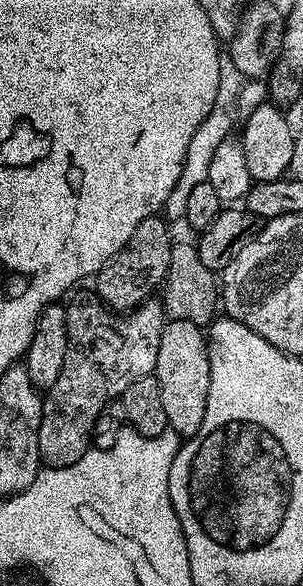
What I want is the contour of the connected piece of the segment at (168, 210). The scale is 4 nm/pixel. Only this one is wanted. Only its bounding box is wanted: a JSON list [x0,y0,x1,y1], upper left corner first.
[164,60,244,219]

